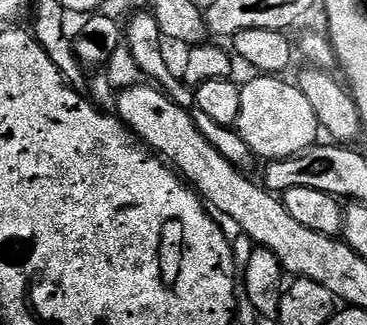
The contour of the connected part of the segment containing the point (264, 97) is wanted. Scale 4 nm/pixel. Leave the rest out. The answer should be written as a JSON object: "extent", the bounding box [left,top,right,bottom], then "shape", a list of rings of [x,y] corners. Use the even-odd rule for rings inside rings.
{"extent":[235,74,319,161],"shape":[[[257,74],[240,85],[241,105],[235,125],[238,135],[262,161],[286,160],[314,147],[319,140],[319,125],[311,102],[303,98],[296,83],[285,81],[273,74]],[[318,136],[318,137],[317,137]]]}

